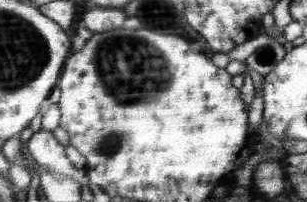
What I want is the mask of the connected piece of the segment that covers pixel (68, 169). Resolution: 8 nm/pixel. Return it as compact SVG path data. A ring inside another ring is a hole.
M43 128L35 133L28 142L29 150L38 164L58 174L77 180L83 185L91 185L86 170L78 169L66 155L66 146L58 140L54 131Z

